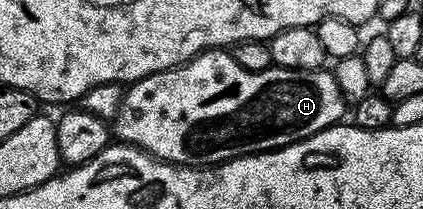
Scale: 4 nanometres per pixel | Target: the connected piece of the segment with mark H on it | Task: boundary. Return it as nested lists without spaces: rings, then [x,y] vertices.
[[[207,50],[199,52],[186,64],[133,81],[122,95],[118,113],[112,121],[112,132],[121,143],[143,148],[157,160],[201,168],[241,156],[271,152],[304,138],[312,138],[312,134],[339,123],[345,112],[347,115],[348,101],[342,96],[340,86],[336,86],[333,71],[325,67],[292,70],[272,66],[268,70],[253,72],[244,70],[229,51]]]

